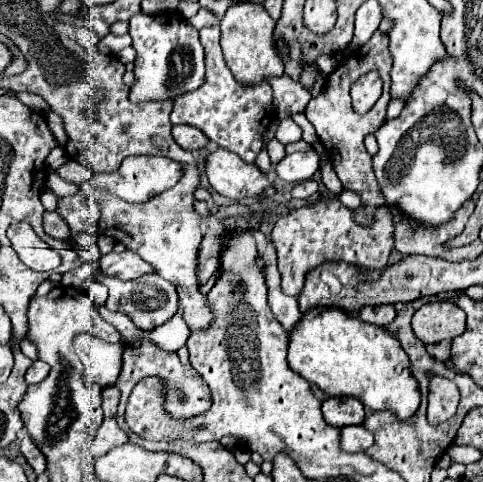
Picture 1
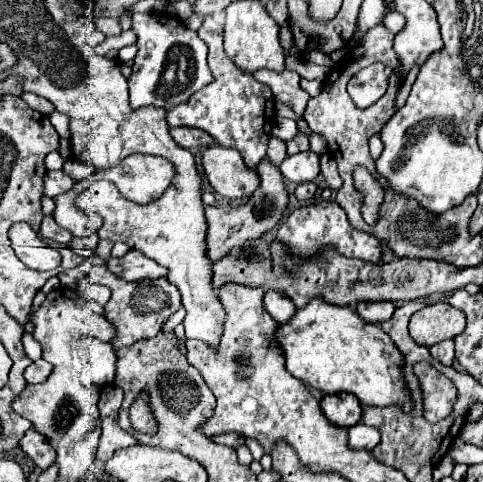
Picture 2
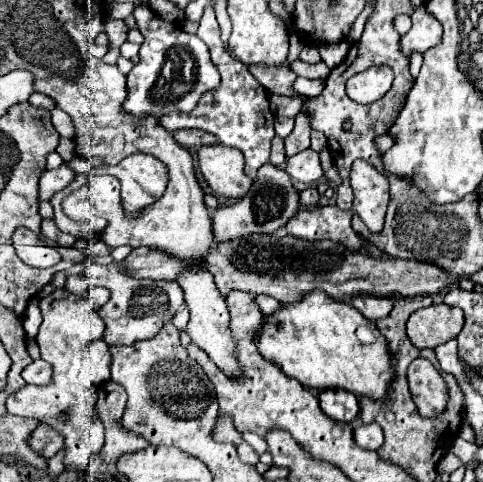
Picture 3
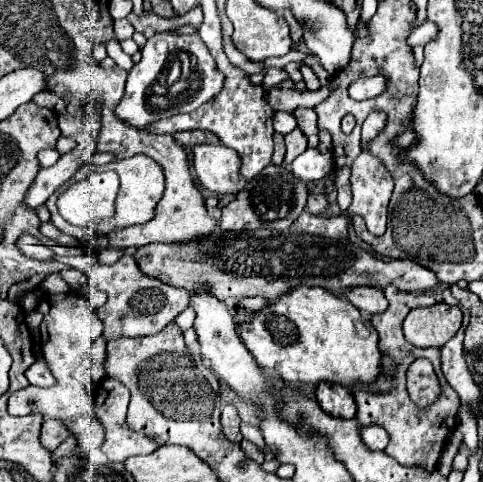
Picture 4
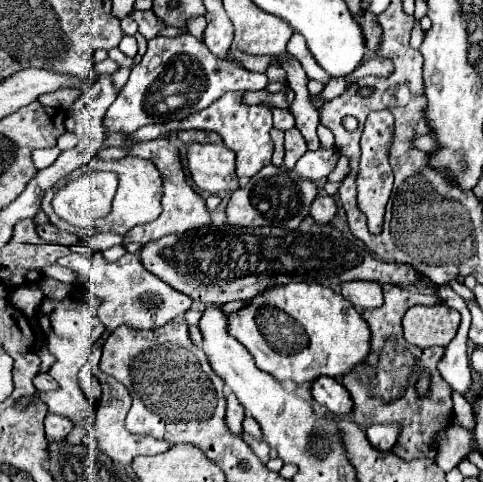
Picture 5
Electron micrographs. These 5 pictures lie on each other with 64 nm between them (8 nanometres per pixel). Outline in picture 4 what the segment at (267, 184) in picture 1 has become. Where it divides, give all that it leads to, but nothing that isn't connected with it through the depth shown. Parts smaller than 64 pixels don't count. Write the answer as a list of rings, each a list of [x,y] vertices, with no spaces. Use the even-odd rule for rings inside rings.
[[[222,144],[194,146],[192,166],[198,182],[214,194],[236,194],[246,186],[246,180],[240,176],[240,158]]]

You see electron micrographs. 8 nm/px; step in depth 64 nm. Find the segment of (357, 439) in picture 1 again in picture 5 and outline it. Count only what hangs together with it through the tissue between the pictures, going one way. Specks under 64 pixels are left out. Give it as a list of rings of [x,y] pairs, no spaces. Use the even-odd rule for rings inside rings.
[[[372,424],[366,428],[366,436],[374,448],[392,450],[400,436],[400,424]]]

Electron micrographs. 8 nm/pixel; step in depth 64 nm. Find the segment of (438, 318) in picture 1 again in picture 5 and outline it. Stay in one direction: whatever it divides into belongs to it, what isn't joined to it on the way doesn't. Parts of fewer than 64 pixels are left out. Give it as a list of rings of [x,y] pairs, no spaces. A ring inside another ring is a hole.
[[[446,304],[412,306],[402,320],[404,338],[418,348],[446,346],[458,332],[460,314]]]

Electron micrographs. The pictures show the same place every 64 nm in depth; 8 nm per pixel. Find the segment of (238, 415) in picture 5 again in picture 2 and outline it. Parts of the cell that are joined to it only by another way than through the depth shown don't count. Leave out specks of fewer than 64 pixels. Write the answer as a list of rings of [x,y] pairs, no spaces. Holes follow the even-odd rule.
[[[226,432],[226,434],[216,434],[216,436],[212,436],[212,440],[214,442],[218,442],[218,444],[226,444],[226,446],[232,446],[232,448],[236,448],[236,446],[240,446],[240,444],[244,444],[244,438],[240,436],[240,434],[230,434],[230,432]]]

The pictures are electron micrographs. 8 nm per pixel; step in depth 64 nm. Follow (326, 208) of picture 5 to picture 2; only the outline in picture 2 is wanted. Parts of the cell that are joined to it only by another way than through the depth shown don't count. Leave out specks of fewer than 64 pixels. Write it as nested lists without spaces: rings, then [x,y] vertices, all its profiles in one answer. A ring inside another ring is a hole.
[[[304,182],[304,184],[300,184],[300,186],[296,188],[296,192],[294,192],[294,196],[296,196],[298,200],[302,200],[302,202],[312,200],[314,194],[316,194],[316,184],[314,184],[314,182]]]

